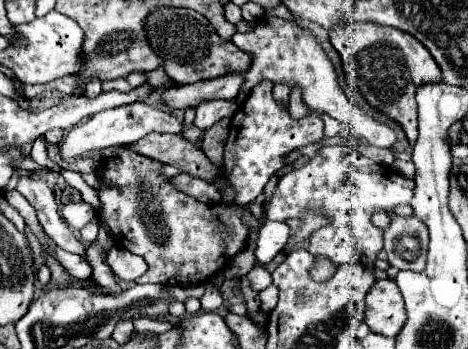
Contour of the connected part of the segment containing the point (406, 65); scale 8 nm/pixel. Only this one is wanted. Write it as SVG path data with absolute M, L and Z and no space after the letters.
M351 23L347 33L341 33L337 39L335 29L329 31L331 45L339 51L345 67L345 75L349 85L355 91L361 91L365 99L391 119L403 125L407 139L411 145L417 139L417 103L415 103L415 87L429 81L441 81L441 69L433 61L433 55L417 41L409 37L409 33L401 33L399 29L389 29L381 25Z

